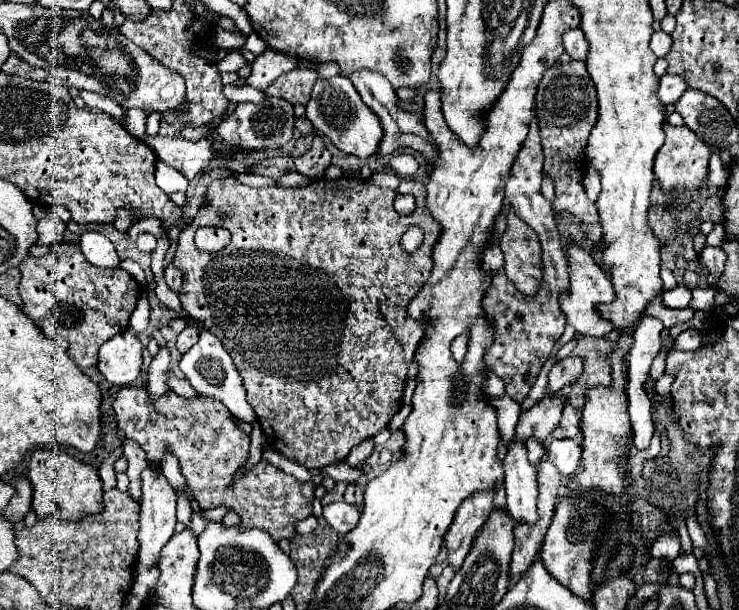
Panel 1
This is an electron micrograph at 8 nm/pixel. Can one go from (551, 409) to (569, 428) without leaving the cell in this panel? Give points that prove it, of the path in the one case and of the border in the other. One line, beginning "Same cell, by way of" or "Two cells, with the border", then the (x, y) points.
Two cells, with the border (552, 438), (552, 432), (554, 432), (554, 430), (557, 428), (557, 425), (560, 423), (562, 410), (564, 409), (565, 401), (567, 400)

